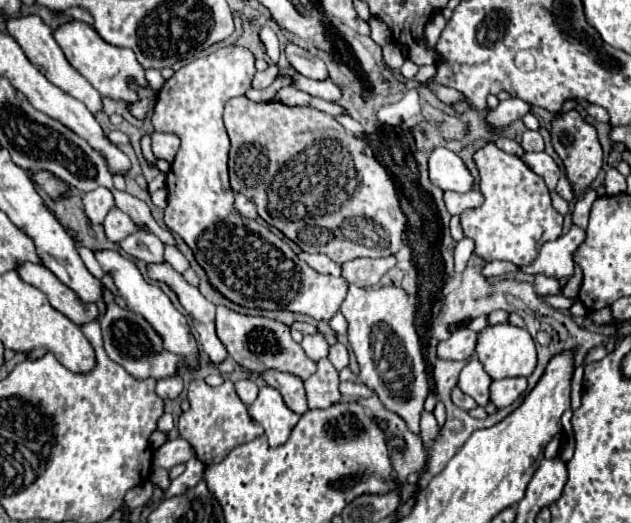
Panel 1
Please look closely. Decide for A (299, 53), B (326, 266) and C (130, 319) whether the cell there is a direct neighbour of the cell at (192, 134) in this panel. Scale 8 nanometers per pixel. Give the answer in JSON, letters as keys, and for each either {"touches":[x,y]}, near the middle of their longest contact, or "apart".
{"A":"apart","B":{"touches":[315,269]},"C":"apart"}

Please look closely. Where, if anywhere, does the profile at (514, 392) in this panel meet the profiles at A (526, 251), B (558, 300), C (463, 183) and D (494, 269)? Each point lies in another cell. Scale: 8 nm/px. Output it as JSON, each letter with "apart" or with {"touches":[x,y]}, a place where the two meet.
{"A":"apart","B":"apart","C":"apart","D":"apart"}

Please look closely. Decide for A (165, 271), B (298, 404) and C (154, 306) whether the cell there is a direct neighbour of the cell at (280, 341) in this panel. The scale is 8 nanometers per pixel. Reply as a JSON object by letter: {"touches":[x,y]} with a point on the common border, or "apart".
{"A":{"touches":[217,335]},"B":{"touches":[283,372]},"C":"apart"}

